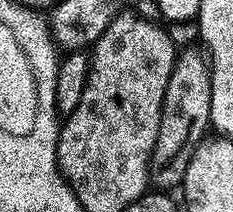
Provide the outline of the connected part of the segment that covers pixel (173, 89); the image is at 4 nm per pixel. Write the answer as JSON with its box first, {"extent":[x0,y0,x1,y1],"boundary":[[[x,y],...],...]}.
{"extent":[152,51,212,190],"boundary":[[[194,51],[177,53],[172,78],[168,78],[168,90],[164,90],[160,134],[156,138],[152,161],[152,184],[158,190],[174,190],[181,185],[192,154],[196,154],[198,145],[208,136],[212,102],[210,66],[201,51]]]}

